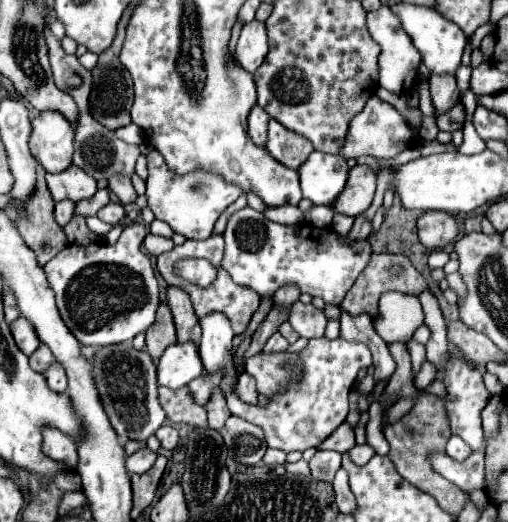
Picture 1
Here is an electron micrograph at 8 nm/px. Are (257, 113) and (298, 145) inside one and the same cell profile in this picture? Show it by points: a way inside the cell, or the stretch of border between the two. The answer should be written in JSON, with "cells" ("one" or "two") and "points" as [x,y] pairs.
{"cells":"two","points":[[265,148],[267,144],[269,121],[271,119]]}

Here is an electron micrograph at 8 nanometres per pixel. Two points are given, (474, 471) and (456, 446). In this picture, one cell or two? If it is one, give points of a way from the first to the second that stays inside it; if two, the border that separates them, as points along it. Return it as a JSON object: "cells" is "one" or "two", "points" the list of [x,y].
{"cells":"two","points":[[445,453],[448,454],[450,458],[453,458],[458,462],[463,462],[464,460],[466,460],[466,458],[469,458],[474,452]]}

